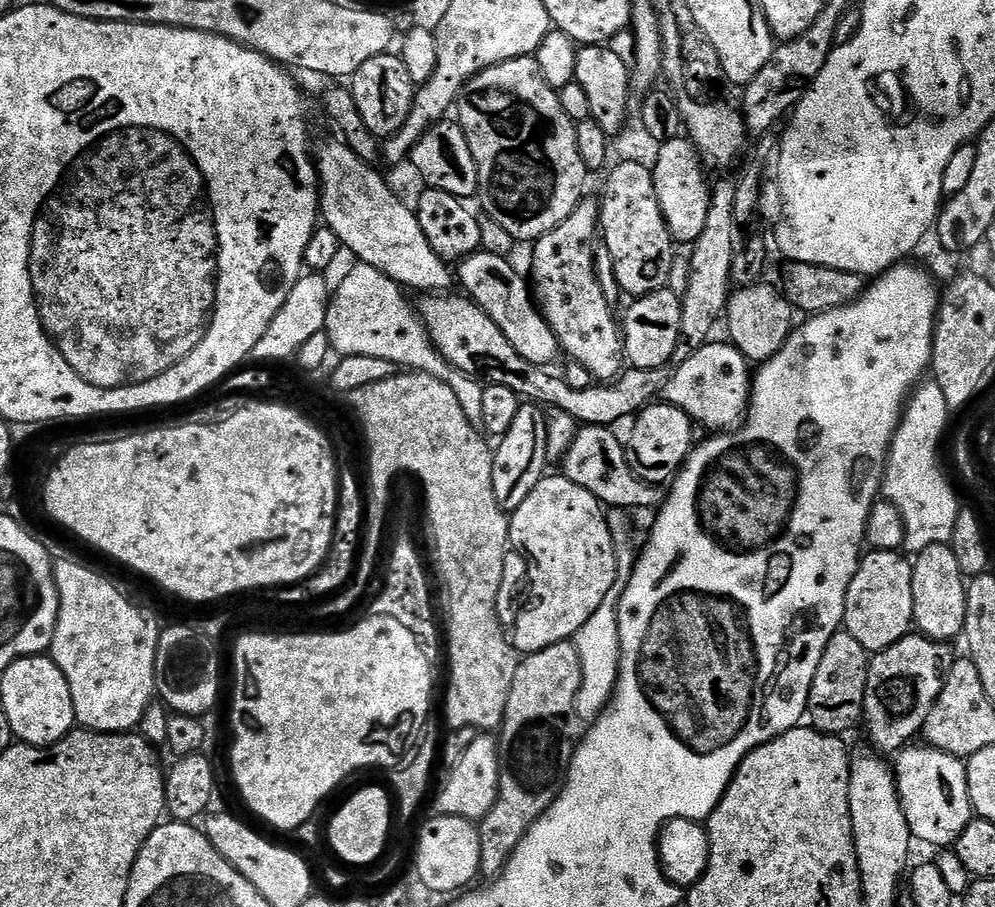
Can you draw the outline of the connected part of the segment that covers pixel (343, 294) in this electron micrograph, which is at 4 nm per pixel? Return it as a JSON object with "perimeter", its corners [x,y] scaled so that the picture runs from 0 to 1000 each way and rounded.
{"perimeter":[[[361,289],[355,290],[355,292],[355,295],[343,307],[342,314],[339,318],[337,314],[330,333],[326,365],[330,368],[335,389],[341,390],[343,394],[388,395],[388,399],[397,401],[403,407],[427,410],[444,421],[448,421],[448,426],[452,426],[452,430],[456,430],[456,436],[460,439],[460,444],[464,447],[464,453],[468,456],[468,461],[472,461],[472,465],[476,471],[485,473],[484,434],[486,433],[487,424],[478,416],[470,415],[452,399],[448,399],[448,395],[444,395],[441,386],[434,380],[434,375],[430,370],[430,362],[426,358],[421,343],[416,338],[416,335],[413,335],[406,327],[408,322],[403,314],[395,311],[388,302],[376,298],[376,293]]]}

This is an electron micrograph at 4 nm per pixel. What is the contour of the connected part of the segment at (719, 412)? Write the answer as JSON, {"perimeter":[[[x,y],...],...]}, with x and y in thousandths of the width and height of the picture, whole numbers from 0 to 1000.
{"perimeter":[[[735,377],[720,378],[710,378],[695,388],[693,395],[682,398],[674,407],[665,437],[670,444],[685,451],[701,469],[716,472],[712,474],[735,474],[749,462],[754,444],[754,399]]]}

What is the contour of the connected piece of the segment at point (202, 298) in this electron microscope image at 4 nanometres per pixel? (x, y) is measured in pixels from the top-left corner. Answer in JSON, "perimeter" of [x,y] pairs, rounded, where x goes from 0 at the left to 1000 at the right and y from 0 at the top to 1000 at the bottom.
{"perimeter":[[[117,137],[117,141],[109,141],[109,146],[101,146],[101,150],[92,150],[64,185],[60,185],[60,194],[52,198],[52,207],[44,212],[44,221],[36,225],[35,235],[32,237],[32,247],[28,247],[28,278],[24,278],[24,300],[28,300],[28,326],[32,326],[32,342],[35,344],[35,355],[39,358],[40,369],[52,384],[52,388],[57,388],[60,397],[64,397],[64,406],[80,419],[80,423],[89,423],[91,428],[96,428],[96,432],[129,432],[129,428],[145,428],[145,423],[153,423],[153,419],[161,419],[161,415],[169,415],[169,410],[177,410],[193,388],[201,388],[201,379],[209,375],[209,366],[213,366],[215,355],[215,340],[221,340],[217,331],[217,319],[212,312],[205,313],[205,304],[212,305],[215,300],[215,287],[212,281],[205,282],[205,243],[207,247],[207,225],[210,230],[217,226],[217,221],[207,221],[207,208],[205,206],[205,193],[201,185],[201,176],[197,176],[197,168],[177,150],[177,146],[169,146],[169,141],[157,141],[157,137]]]}

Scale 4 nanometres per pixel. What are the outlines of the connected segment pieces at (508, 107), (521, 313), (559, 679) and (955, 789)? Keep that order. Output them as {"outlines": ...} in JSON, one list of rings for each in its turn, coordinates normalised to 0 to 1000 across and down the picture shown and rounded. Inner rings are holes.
{"outlines":[[[[538,61],[519,63],[516,66],[505,67],[504,71],[484,76],[463,99],[461,109],[456,116],[456,123],[462,127],[460,136],[463,143],[468,148],[472,170],[476,170],[476,179],[480,183],[480,201],[482,202],[480,222],[482,221],[483,227],[486,228],[484,230],[485,237],[496,240],[496,245],[501,245],[501,249],[508,251],[521,267],[544,265],[550,256],[557,254],[557,249],[569,245],[569,240],[573,240],[575,233],[583,225],[584,221],[588,219],[587,202],[593,197],[593,191],[591,184],[585,179],[585,170],[581,170],[578,136],[571,129],[569,121],[565,121],[565,112],[560,98],[552,95],[549,86],[545,86]]],[[[485,276],[472,280],[460,291],[460,313],[463,313],[465,325],[479,335],[486,345],[509,368],[509,377],[529,395],[529,399],[555,404],[559,396],[564,396],[565,385],[557,364],[549,355],[538,330],[533,323],[533,313],[519,301],[516,288],[510,282],[492,280]]],[[[566,706],[557,712],[549,712],[549,717],[544,719],[532,719],[526,724],[521,734],[521,740],[517,742],[517,756],[513,756],[513,770],[509,774],[509,783],[507,784],[507,794],[501,804],[501,819],[503,822],[503,857],[501,858],[501,880],[496,884],[496,889],[492,893],[492,897],[488,897],[488,902],[481,905],[480,916],[482,920],[482,966],[488,968],[497,968],[509,955],[511,947],[517,942],[517,937],[521,933],[521,928],[525,928],[525,924],[533,915],[533,911],[537,911],[537,906],[546,895],[550,895],[558,882],[559,877],[563,874],[567,867],[568,859],[571,853],[571,846],[579,830],[579,821],[585,815],[585,798],[579,787],[579,766],[585,756],[585,725],[581,725],[581,717],[578,709]]],[[[913,822],[899,835],[898,852],[902,874],[905,878],[906,891],[911,906],[914,907],[916,921],[929,931],[938,931],[941,937],[949,937],[960,932],[967,915],[979,903],[979,892],[975,884],[973,870],[973,843],[964,834],[956,834],[936,822],[917,825]]]]}

